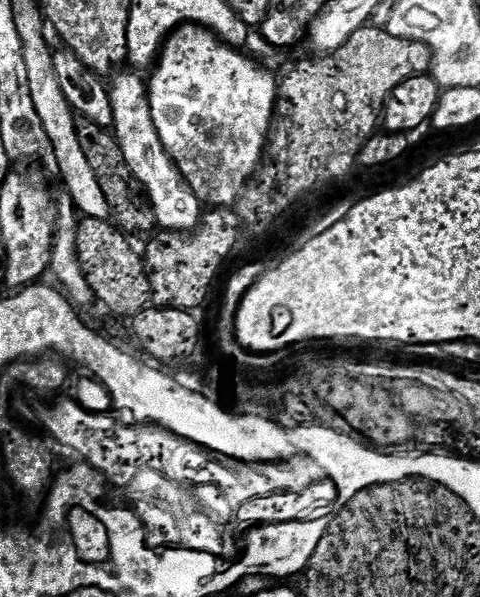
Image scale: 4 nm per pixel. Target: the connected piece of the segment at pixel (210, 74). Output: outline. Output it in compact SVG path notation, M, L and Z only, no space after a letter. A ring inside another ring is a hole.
M184 25L167 36L150 72L153 125L157 125L161 145L165 145L169 157L179 167L183 180L191 186L200 204L211 209L227 209L238 204L239 196L255 178L255 172L265 158L273 130L277 79L243 54L242 50L228 47L206 27Z

